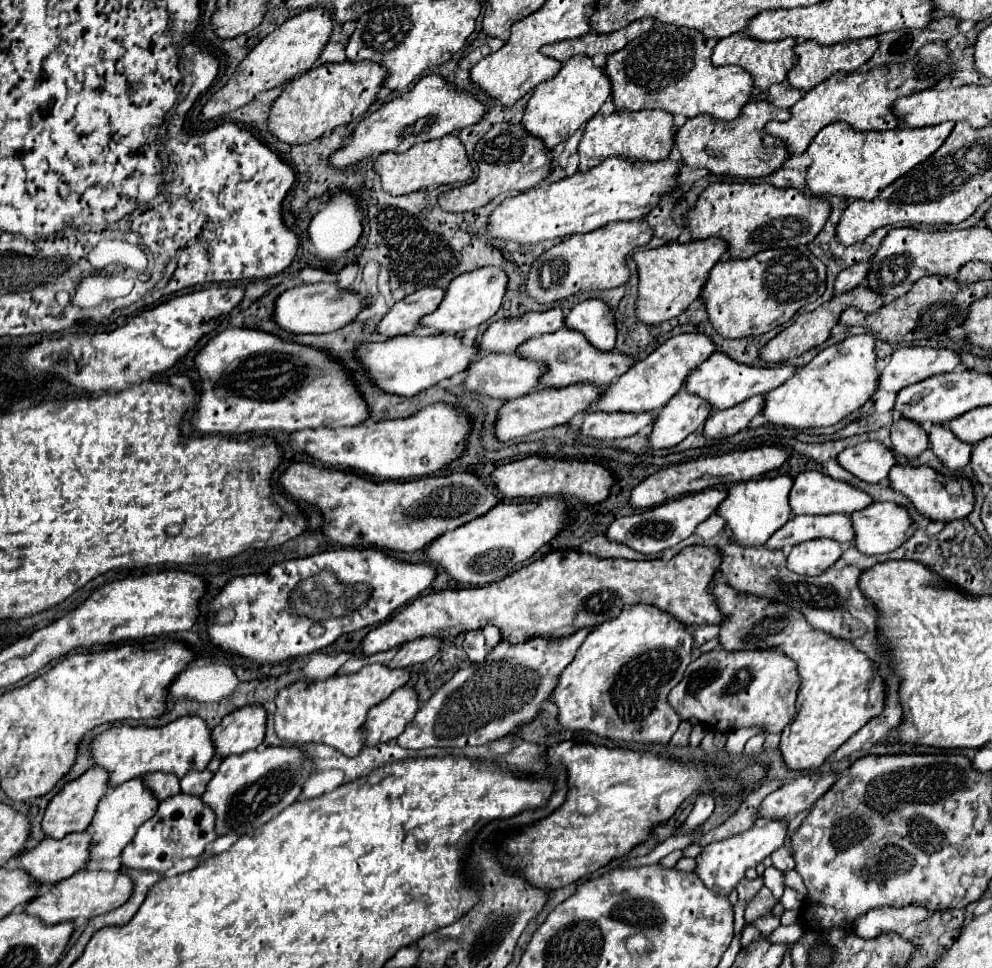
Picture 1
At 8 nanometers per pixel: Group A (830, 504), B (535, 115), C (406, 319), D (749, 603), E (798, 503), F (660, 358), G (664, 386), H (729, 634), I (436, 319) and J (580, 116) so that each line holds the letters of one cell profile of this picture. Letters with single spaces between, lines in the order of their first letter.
A E
B J
C
D H
F G
I

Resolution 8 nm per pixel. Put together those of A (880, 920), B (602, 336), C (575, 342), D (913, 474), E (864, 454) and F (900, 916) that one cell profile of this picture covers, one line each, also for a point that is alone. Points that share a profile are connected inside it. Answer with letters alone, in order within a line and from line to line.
A F
B
C
D
E

